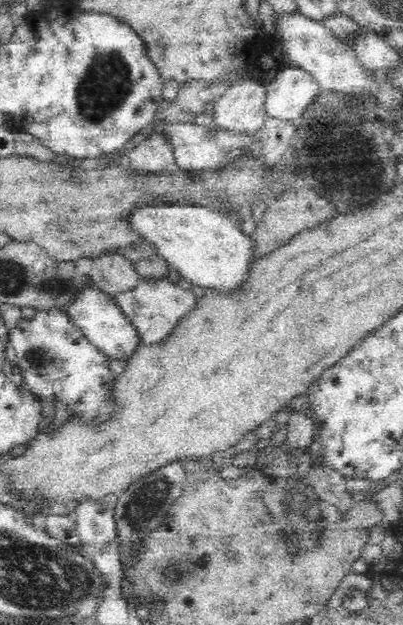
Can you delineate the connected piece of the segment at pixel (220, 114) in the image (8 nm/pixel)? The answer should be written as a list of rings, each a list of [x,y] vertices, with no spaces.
[[[248,80],[229,87],[214,102],[213,127],[234,133],[260,131],[268,120],[265,116],[265,86],[265,80]]]

